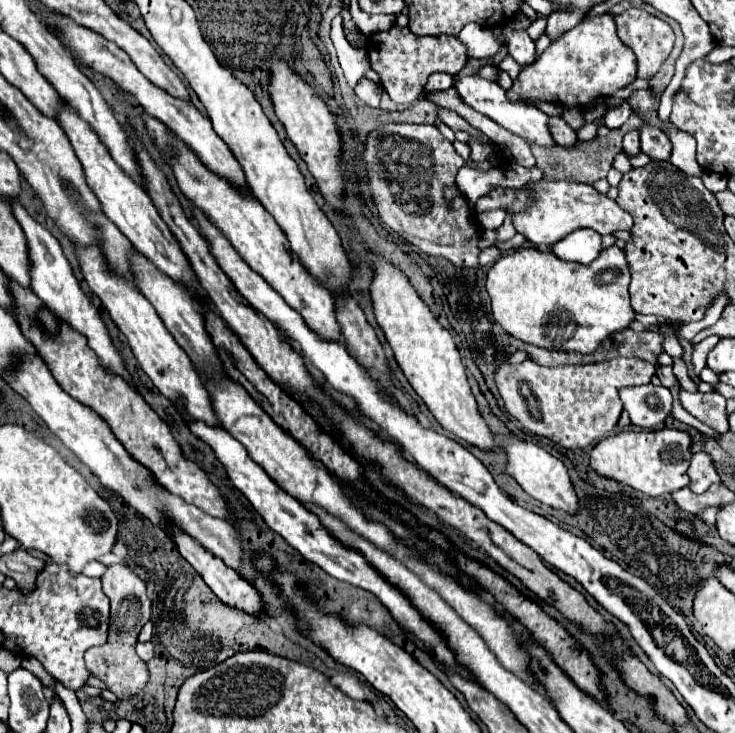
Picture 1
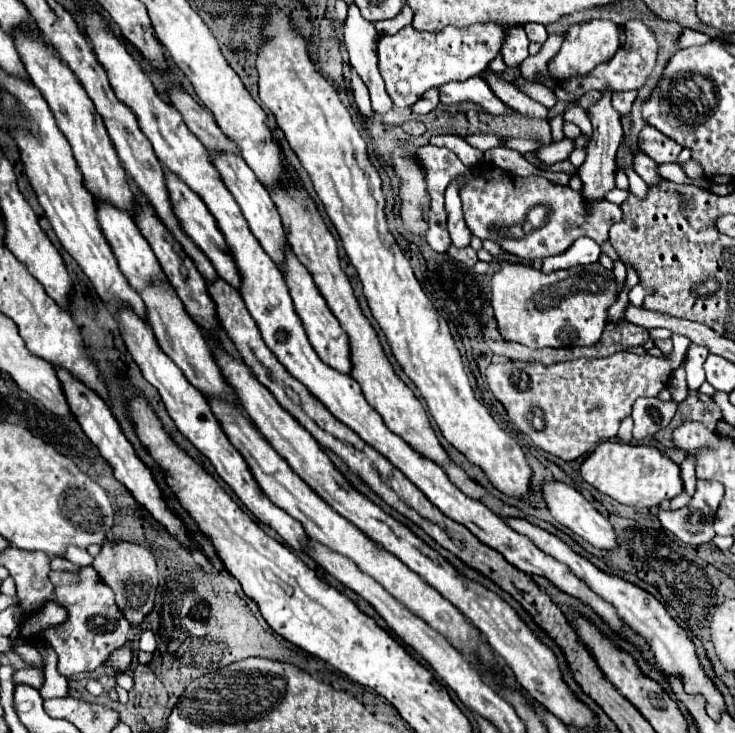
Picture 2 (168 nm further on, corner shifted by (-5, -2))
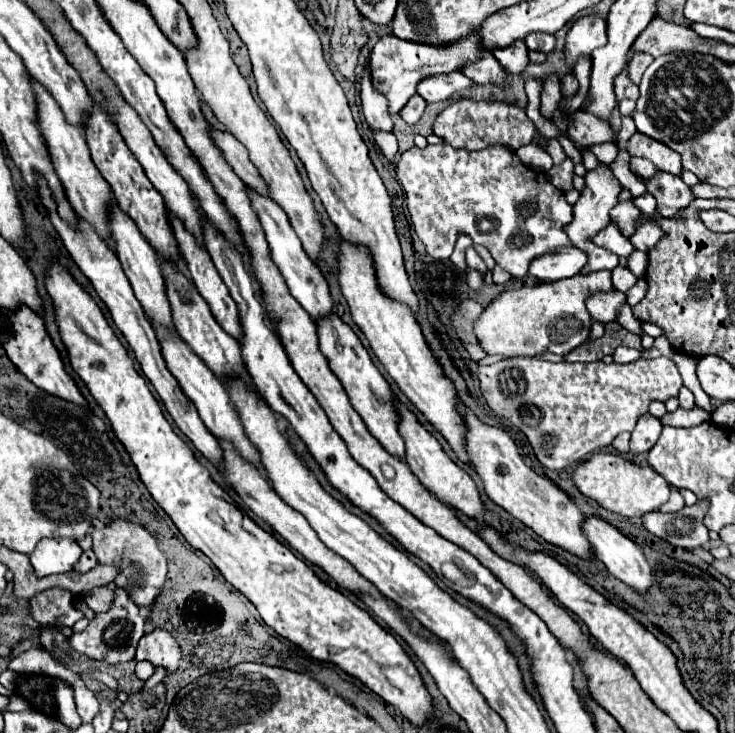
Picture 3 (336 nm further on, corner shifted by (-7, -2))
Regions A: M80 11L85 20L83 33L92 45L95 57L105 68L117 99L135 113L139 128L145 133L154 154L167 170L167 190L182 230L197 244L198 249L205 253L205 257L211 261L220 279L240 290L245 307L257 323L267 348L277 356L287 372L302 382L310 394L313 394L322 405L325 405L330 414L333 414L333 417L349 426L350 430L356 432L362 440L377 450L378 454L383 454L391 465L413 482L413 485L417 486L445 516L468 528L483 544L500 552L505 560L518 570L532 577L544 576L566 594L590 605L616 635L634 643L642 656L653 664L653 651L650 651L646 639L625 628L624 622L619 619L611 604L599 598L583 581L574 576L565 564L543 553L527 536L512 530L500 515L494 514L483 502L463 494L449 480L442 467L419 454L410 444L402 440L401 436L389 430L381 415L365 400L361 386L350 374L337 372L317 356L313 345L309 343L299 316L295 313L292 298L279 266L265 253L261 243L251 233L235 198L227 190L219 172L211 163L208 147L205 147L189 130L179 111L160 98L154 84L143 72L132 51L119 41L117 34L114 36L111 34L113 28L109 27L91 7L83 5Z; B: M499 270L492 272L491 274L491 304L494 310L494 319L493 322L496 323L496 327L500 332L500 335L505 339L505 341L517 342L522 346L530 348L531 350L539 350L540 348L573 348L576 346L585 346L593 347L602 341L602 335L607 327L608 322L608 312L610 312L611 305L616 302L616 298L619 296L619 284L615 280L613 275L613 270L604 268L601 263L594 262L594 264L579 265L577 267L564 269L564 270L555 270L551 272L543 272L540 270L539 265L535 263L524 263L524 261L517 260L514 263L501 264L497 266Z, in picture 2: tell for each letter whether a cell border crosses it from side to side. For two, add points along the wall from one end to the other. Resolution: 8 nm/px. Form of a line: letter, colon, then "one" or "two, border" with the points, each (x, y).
A: two, border (167, 172), (172, 172), (188, 185), (216, 221), (229, 256), (240, 274), (240, 291)
B: one

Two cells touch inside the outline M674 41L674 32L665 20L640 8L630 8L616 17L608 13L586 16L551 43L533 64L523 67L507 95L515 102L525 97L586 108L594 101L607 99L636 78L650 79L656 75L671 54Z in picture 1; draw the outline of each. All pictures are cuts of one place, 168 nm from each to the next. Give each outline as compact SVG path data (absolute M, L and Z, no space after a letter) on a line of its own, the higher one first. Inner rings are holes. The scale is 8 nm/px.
M630 8L619 16L614 17L614 21L620 41L622 41L625 47L632 50L633 56L636 57L637 78L652 78L652 76L658 73L663 62L667 60L671 50L673 50L675 36L672 28L665 20L661 20L640 8Z
M608 13L586 16L572 30L551 43L533 64L523 67L507 95L515 102L525 97L557 102L564 107L586 108L588 104L605 100L635 81L636 69L636 57L620 41L614 17Z

